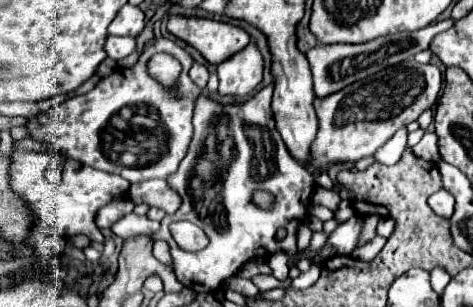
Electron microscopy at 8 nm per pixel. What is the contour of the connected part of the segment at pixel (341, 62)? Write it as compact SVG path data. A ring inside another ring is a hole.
M446 19L446 21L440 21L440 23L432 23L428 27L424 27L422 31L412 31L412 33L398 33L398 35L386 35L386 37L378 37L370 43L362 43L362 45L342 45L330 44L330 45L317 45L314 49L310 49L306 53L308 63L310 63L310 71L313 79L313 89L318 99L324 99L326 95L332 95L332 93L338 93L342 91L344 87L352 85L354 81L358 79L364 79L368 75L374 75L378 71L382 71L384 67L390 67L390 65L398 65L410 57L414 57L416 53L428 49L430 41L450 29L454 25L452 19Z

